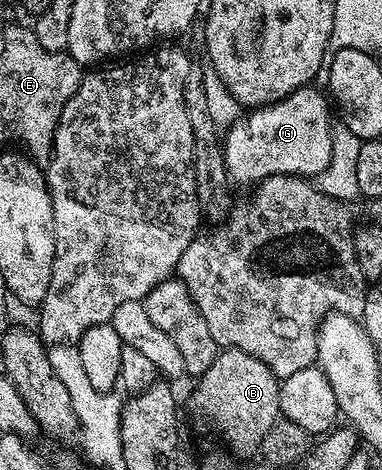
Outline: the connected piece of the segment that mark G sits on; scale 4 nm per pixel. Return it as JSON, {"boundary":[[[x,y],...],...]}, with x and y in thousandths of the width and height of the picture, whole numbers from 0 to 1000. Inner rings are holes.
{"boundary":[[[806,181],[783,185],[723,219],[649,234],[592,272],[581,298],[597,374],[615,385],[675,385],[707,372],[832,377],[866,340],[866,232],[859,204],[846,204],[825,181]]]}

